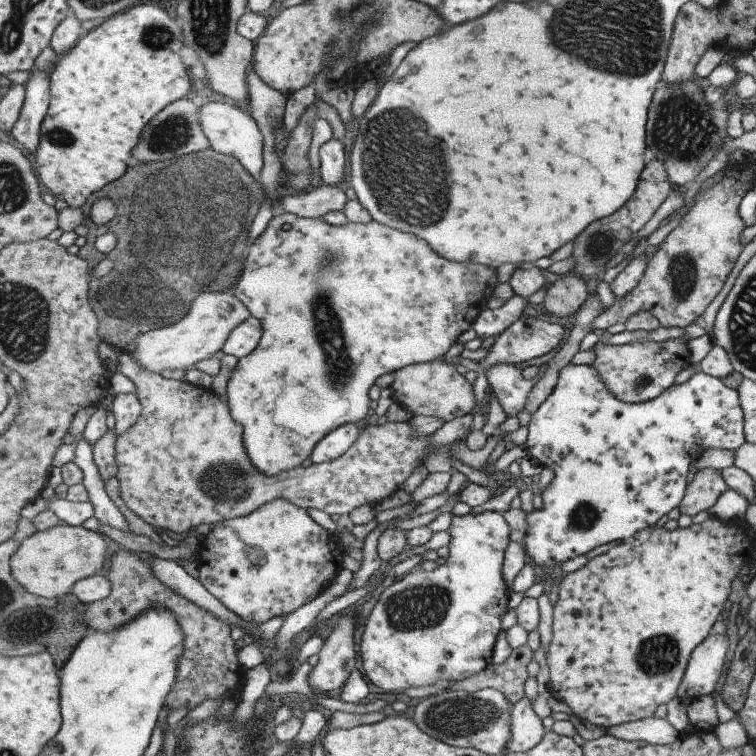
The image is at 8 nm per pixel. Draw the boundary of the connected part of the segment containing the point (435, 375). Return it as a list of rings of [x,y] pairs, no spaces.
[[[445,359],[412,364],[394,372],[394,382],[391,385],[393,400],[407,407],[414,416],[435,417],[449,422],[457,417],[471,412],[475,408],[475,390],[473,382],[467,378],[455,365]]]

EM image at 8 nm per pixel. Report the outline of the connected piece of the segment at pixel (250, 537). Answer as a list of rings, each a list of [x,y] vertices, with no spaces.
[[[277,498],[247,516],[214,524],[199,550],[199,579],[247,622],[286,618],[319,596],[343,570],[344,554],[331,534],[305,508]]]

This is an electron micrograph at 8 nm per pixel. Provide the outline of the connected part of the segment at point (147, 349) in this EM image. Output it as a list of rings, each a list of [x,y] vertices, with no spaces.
[[[214,290],[201,293],[193,301],[193,312],[177,322],[166,325],[165,328],[153,329],[153,332],[143,333],[135,341],[133,358],[141,364],[141,368],[149,372],[167,372],[167,370],[193,369],[201,360],[215,356],[223,347],[229,336],[239,328],[245,320],[251,318],[248,305],[238,297],[234,290]]]

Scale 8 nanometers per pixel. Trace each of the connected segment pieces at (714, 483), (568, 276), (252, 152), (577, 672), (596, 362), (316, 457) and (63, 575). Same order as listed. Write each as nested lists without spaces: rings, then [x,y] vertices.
[[[707,467],[697,470],[693,480],[685,486],[680,502],[681,512],[691,517],[697,512],[707,511],[727,489],[718,469]]]
[[[568,272],[552,279],[540,308],[545,315],[555,314],[565,318],[576,312],[585,302],[585,298],[587,298],[587,288],[583,284],[583,278]]]
[[[221,100],[205,103],[201,107],[199,118],[201,118],[201,123],[205,134],[209,138],[211,148],[240,160],[241,164],[244,164],[245,168],[253,176],[257,176],[257,180],[260,182],[261,171],[265,166],[264,136],[254,116],[249,115],[241,106],[230,100]]]
[[[707,517],[700,524],[690,524],[688,527],[676,527],[673,530],[653,526],[635,532],[629,539],[623,539],[617,546],[609,548],[605,553],[590,558],[590,560],[579,570],[567,573],[561,581],[558,601],[554,612],[554,635],[552,638],[549,656],[546,664],[550,670],[551,693],[559,701],[563,701],[572,715],[578,719],[586,720],[593,726],[601,728],[611,728],[653,717],[653,712],[659,704],[667,704],[671,698],[675,697],[677,686],[681,682],[689,654],[705,637],[709,634],[715,618],[722,612],[721,606],[725,598],[729,595],[733,578],[741,570],[740,557],[749,552],[753,536],[745,526],[745,522],[723,521],[717,517]]]
[[[607,335],[599,336],[596,345],[592,346],[595,358],[589,366],[597,370],[597,378],[608,386],[609,392],[625,403],[642,403],[659,396],[675,382],[677,373],[689,363],[687,343],[680,339],[613,345],[605,344]]]
[[[345,424],[345,426],[337,428],[337,430],[333,430],[317,446],[317,452],[313,451],[312,462],[327,464],[343,456],[360,438],[361,429],[362,426],[358,424]]]
[[[53,510],[40,512],[34,519],[37,532],[24,540],[21,548],[12,556],[12,575],[21,586],[38,597],[49,599],[73,592],[80,580],[99,572],[109,554],[109,546],[99,533],[81,526],[57,526],[61,519]]]

